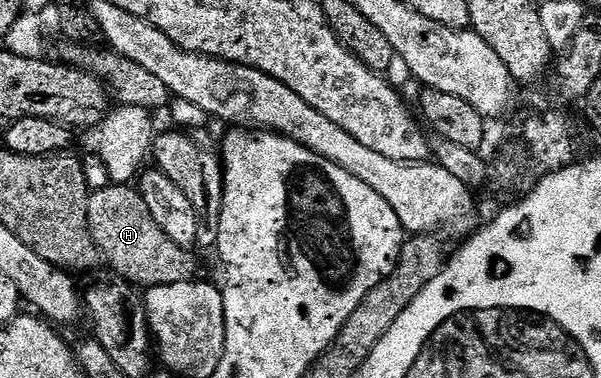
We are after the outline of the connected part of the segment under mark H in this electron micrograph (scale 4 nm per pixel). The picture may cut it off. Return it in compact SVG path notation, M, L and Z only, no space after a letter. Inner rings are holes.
M111 185L93 192L88 201L88 225L90 226L90 232L94 238L94 243L98 246L98 254L107 263L112 270L115 271L115 276L121 277L125 282L133 285L138 289L147 289L154 286L162 285L176 285L177 282L188 282L193 280L199 273L198 271L198 259L193 254L193 250L176 245L176 241L172 241L172 237L168 237L168 233L164 233L164 229L160 229L160 225L156 225L156 221L152 221L152 213L148 213L148 205L144 205L144 197L139 193L137 186L134 185Z

